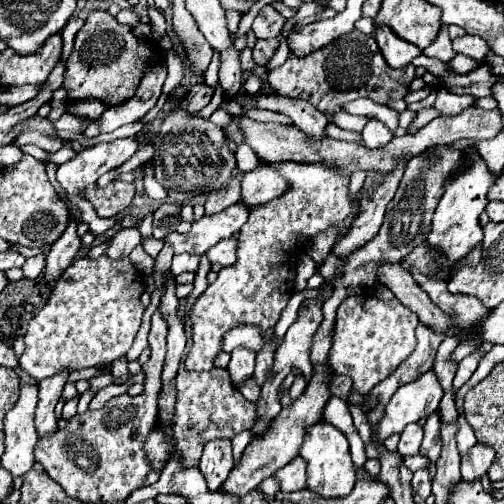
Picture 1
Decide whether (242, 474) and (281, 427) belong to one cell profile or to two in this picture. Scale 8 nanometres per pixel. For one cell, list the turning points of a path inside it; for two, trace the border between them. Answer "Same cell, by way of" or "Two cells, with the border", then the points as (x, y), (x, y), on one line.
Same cell, by way of (264, 453)

